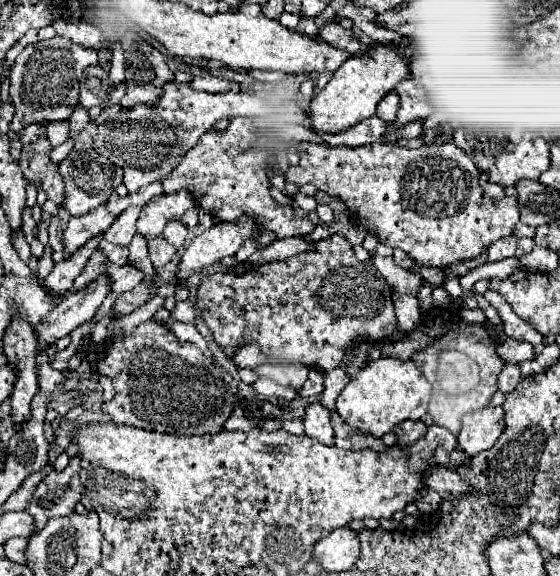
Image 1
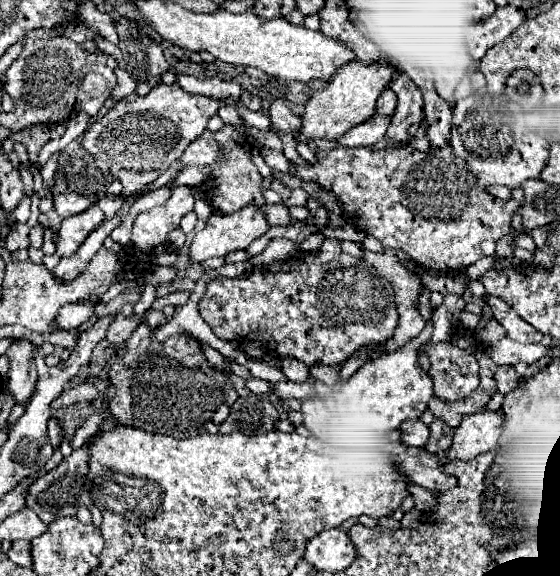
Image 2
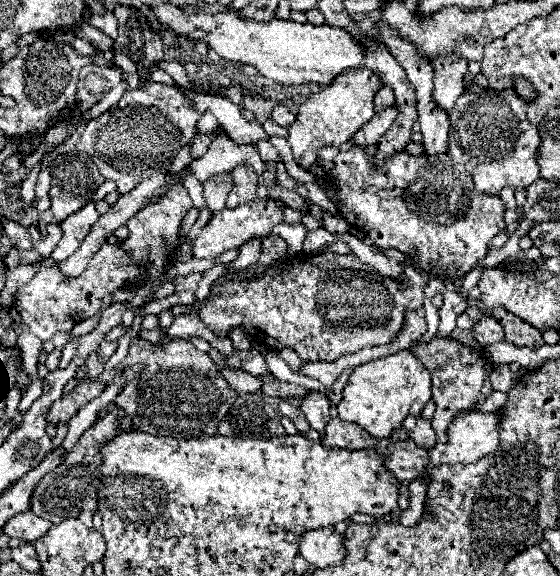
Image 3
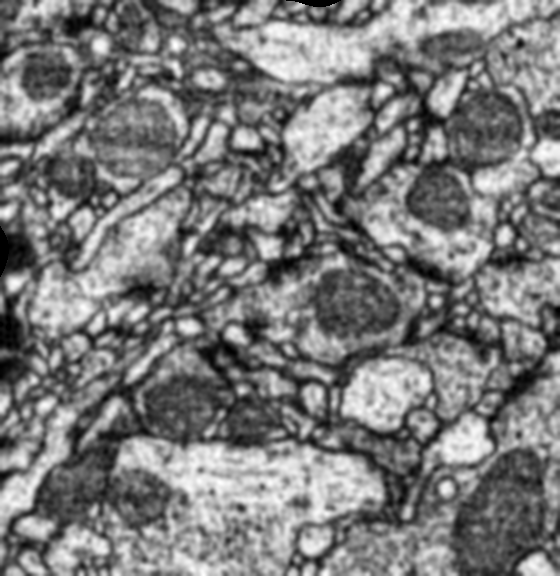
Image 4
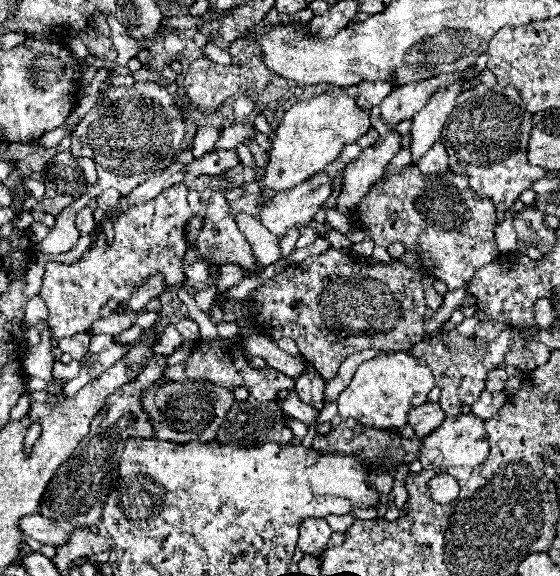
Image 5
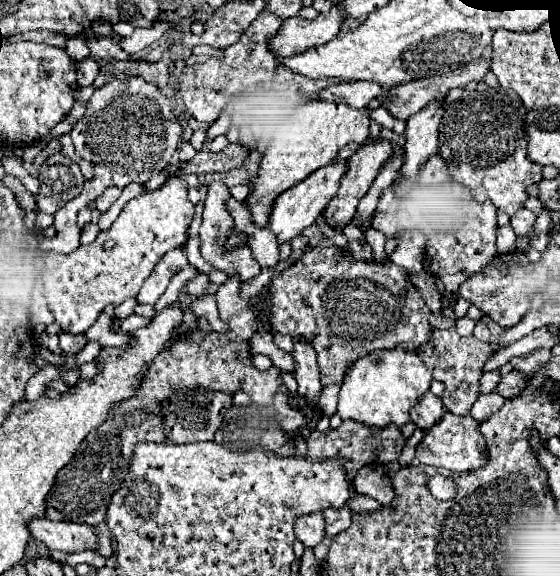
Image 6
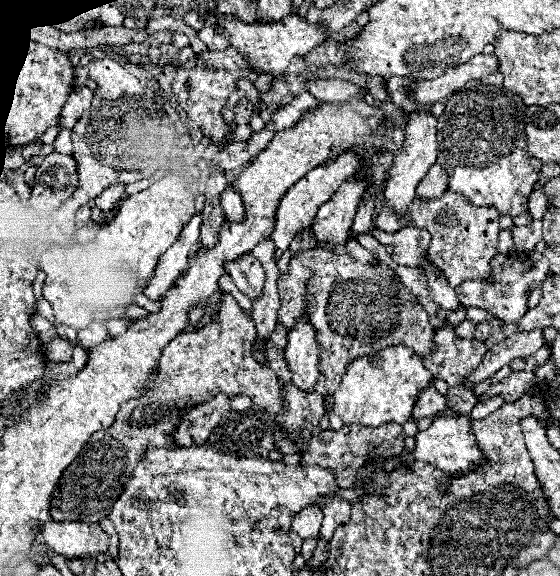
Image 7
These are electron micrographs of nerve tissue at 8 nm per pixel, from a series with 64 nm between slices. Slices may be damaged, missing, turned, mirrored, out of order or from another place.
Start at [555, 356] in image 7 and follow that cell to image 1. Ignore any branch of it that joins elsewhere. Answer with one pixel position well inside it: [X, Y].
[520, 481]

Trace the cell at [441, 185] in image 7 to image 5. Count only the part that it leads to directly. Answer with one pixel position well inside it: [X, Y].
[436, 161]

